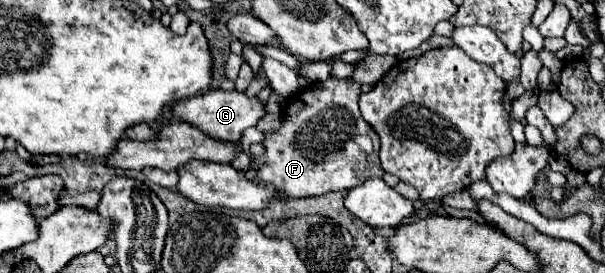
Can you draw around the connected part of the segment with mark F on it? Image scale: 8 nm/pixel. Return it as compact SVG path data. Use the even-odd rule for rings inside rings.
M329 77L327 81L313 83L309 89L297 93L291 101L287 101L281 117L281 129L275 133L265 133L265 155L251 155L251 169L245 173L253 181L273 183L279 195L287 197L313 197L327 191L349 191L355 185L365 183L369 177L383 177L379 161L379 137L373 127L363 119L355 117L359 113L359 95L361 83L353 79L337 79Z

